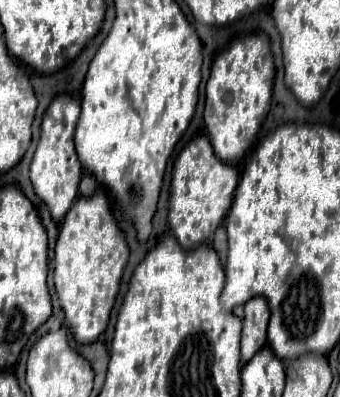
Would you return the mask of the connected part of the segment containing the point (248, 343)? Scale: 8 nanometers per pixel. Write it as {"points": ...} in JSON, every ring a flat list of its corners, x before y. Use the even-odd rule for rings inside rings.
{"points":[[254,297,244,305,244,327,240,345,242,363,246,363,260,347,266,345,268,319,270,319,268,303,262,297]]}

